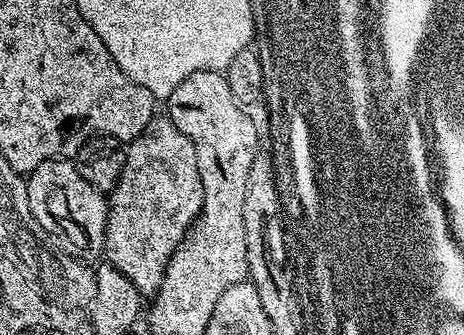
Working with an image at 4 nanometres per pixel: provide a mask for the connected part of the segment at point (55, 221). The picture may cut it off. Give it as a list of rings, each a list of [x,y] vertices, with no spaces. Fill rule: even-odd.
[[[67,158],[41,162],[41,166],[34,168],[26,177],[26,181],[29,210],[35,221],[47,231],[48,237],[58,241],[63,251],[77,260],[98,261],[105,252],[107,196],[93,190],[93,186],[81,178],[74,163]]]

